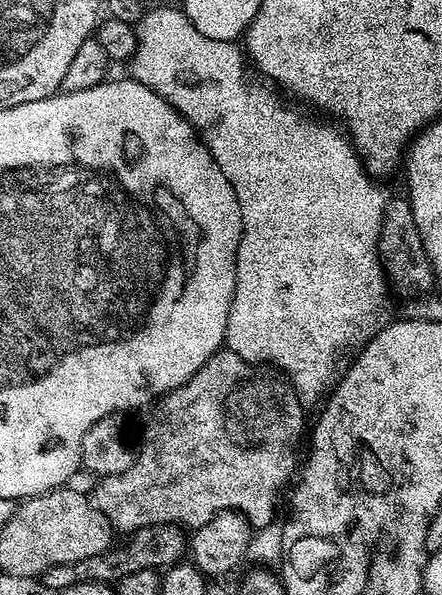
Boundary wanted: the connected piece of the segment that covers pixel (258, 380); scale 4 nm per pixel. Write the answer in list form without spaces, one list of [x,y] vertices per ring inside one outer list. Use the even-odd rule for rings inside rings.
[[[223,347],[184,385],[158,398],[151,411],[151,418],[143,429],[143,442],[137,445],[133,467],[121,471],[121,475],[104,477],[95,486],[94,503],[116,530],[175,525],[194,531],[226,509],[245,514],[252,530],[263,529],[276,520],[275,504],[279,501],[279,492],[291,476],[296,476],[301,461],[299,440],[305,437],[305,406],[290,379],[280,369],[266,363],[246,361]]]

